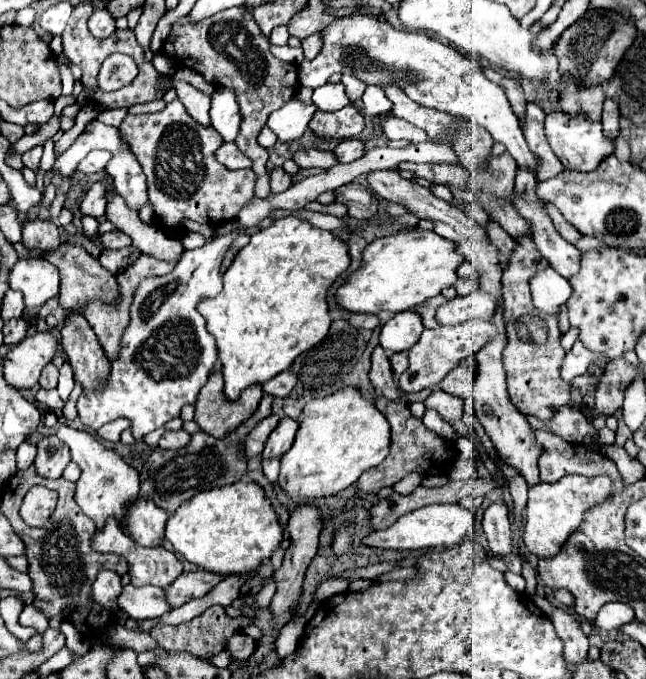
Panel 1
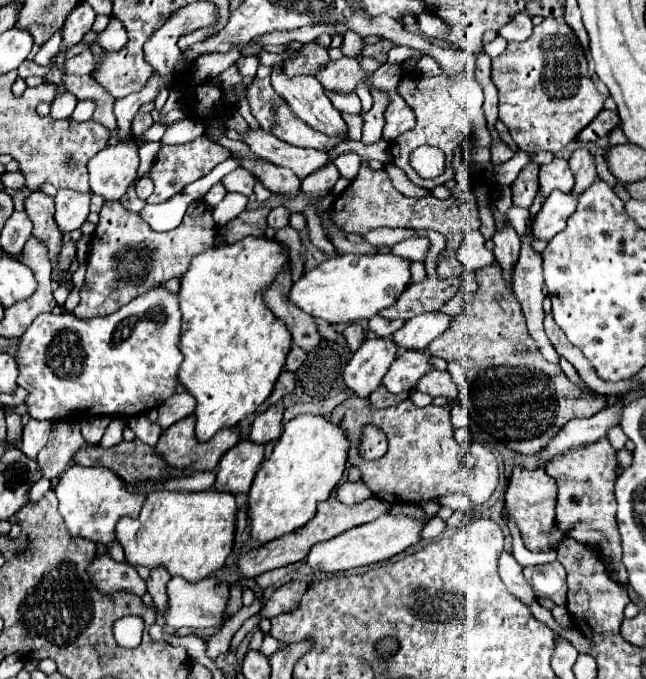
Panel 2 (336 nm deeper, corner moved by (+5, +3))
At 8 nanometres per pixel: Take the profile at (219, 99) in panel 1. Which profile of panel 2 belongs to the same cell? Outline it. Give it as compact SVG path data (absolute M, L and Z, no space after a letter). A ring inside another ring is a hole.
M227 159L227 161L219 163L209 175L197 179L195 183L189 183L183 191L179 191L177 195L173 195L165 203L161 203L161 205L145 205L139 211L139 217L143 221L147 221L151 225L151 229L155 229L155 231L175 229L183 221L183 215L185 215L187 207L193 201L203 199L203 195L211 189L211 185L221 181L221 177L225 177L225 173L231 173L233 169L237 169L235 159Z

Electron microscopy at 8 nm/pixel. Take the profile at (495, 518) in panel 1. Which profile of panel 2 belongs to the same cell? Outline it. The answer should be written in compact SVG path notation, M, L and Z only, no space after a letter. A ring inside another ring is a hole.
M503 551L499 557L499 575L501 575L503 583L507 585L507 589L511 591L511 595L517 597L521 603L529 605L537 599L533 593L533 587L523 577L523 567L507 551Z

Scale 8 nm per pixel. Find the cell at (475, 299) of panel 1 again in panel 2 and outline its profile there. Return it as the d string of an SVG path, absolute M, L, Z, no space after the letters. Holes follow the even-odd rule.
M433 311L429 315L417 315L411 321L407 321L405 327L397 331L391 339L401 349L425 351L427 345L449 327L449 321L451 317L441 315L439 311Z

